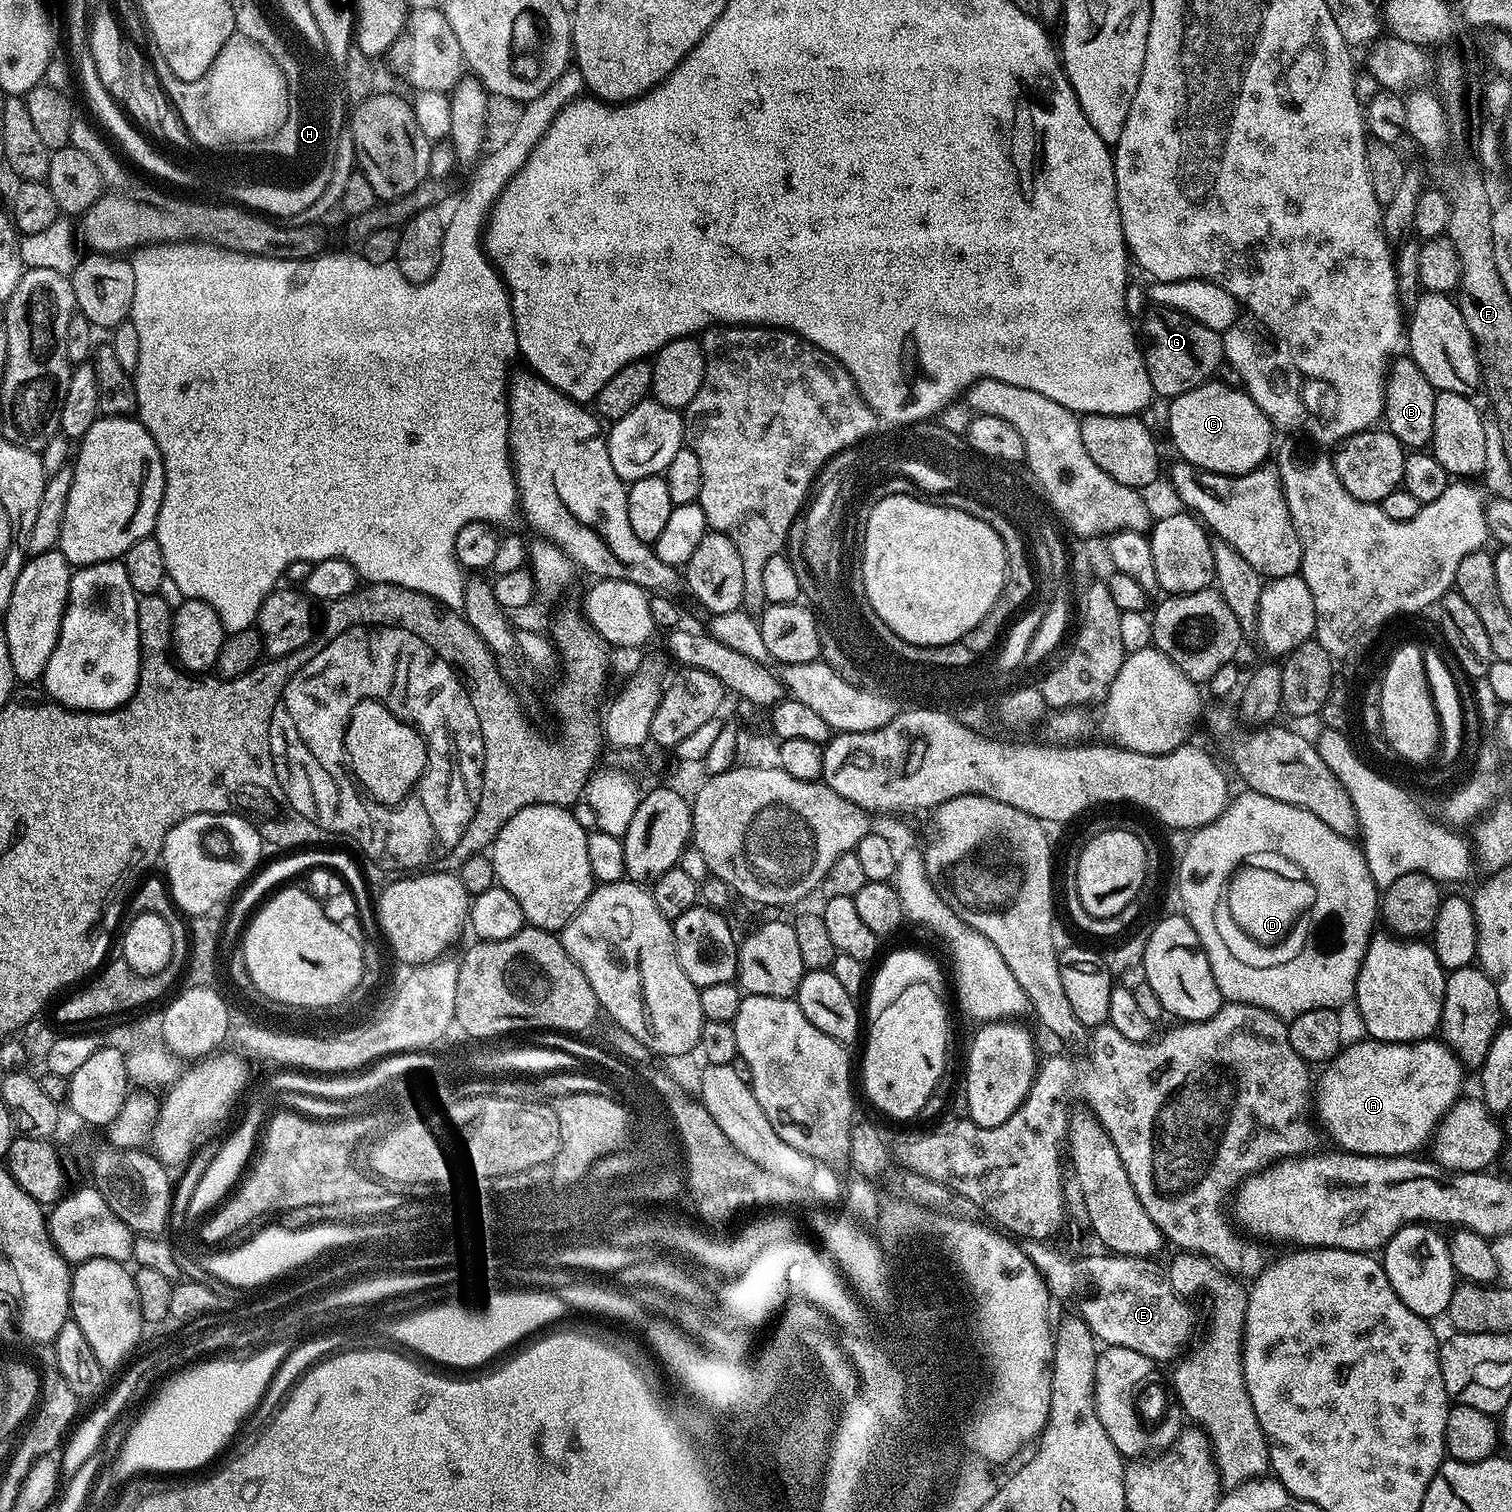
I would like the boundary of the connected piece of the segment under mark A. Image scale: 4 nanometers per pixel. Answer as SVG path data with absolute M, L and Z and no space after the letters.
M1363 1038L1363 1039L1364 1040L1358 1041L1357 1044L1350 1045L1349 1048L1348 1048L1348 1045L1341 1047L1338 1055L1336 1055L1334 1059L1330 1061L1327 1067L1325 1067L1323 1071L1321 1071L1321 1072L1324 1072L1324 1071L1325 1072L1322 1073L1321 1076L1319 1073L1318 1087L1315 1089L1315 1092L1314 1092L1314 1108L1315 1108L1315 1111L1318 1113L1319 1123L1322 1125L1322 1128L1323 1128L1322 1123L1324 1123L1325 1130L1328 1131L1329 1134L1332 1135L1333 1138L1336 1139L1338 1143L1340 1143L1337 1145L1339 1145L1339 1147L1346 1152L1356 1152L1360 1156L1406 1156L1409 1154L1419 1153L1418 1151L1419 1148L1422 1147L1423 1144L1427 1142L1427 1140L1429 1143L1429 1141L1431 1141L1433 1137L1435 1137L1435 1134L1441 1124L1441 1121L1443 1120L1444 1116L1447 1115L1449 1111L1451 1111L1452 1105L1461 1099L1462 1093L1460 1093L1460 1087L1462 1087L1464 1084L1464 1074L1466 1074L1466 1068L1464 1064L1461 1063L1461 1060L1459 1059L1459 1057L1457 1057L1455 1053L1452 1052L1452 1049L1449 1048L1447 1044L1441 1042L1439 1039L1436 1039L1436 1038L1429 1038L1426 1040L1414 1040L1410 1044L1388 1044L1385 1040L1374 1040L1371 1038Z

